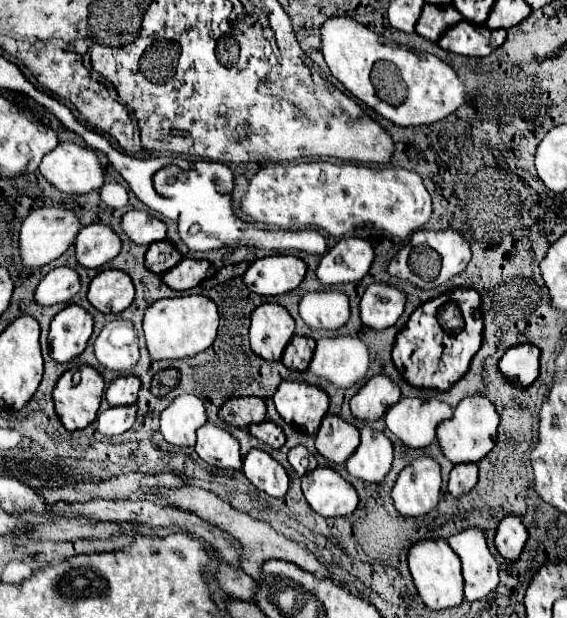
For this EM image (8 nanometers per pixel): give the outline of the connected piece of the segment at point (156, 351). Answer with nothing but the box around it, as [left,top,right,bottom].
[144,295,218,359]

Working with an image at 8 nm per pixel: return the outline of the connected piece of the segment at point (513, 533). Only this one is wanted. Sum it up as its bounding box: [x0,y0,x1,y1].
[496,515,528,561]

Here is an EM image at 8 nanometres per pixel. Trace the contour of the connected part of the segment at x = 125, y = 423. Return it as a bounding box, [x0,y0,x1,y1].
[98,405,138,435]

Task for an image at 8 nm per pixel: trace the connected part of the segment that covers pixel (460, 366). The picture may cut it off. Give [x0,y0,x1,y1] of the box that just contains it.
[392,287,484,389]

